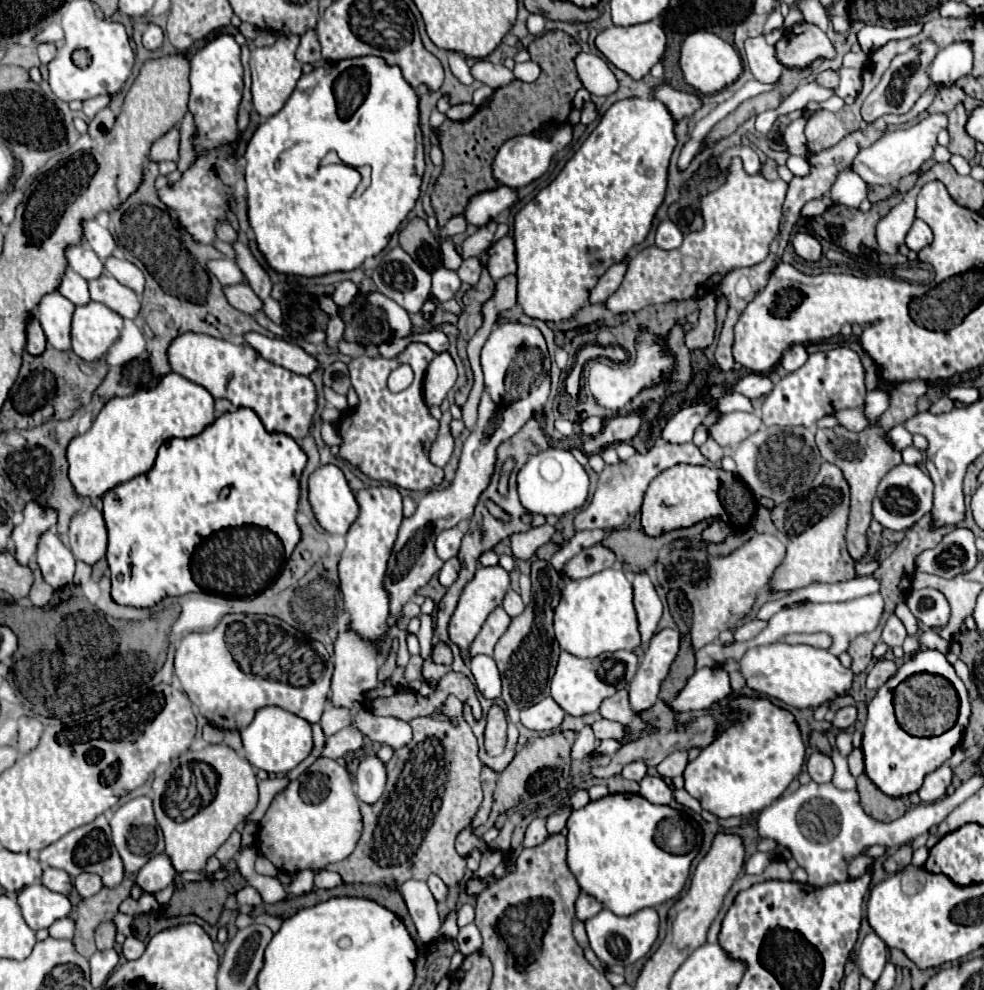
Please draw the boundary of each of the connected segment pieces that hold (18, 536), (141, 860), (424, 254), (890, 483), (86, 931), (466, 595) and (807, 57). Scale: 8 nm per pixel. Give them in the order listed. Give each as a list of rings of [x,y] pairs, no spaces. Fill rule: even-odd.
[[[29,502],[23,510],[23,524],[15,526],[11,540],[15,544],[15,560],[21,566],[27,566],[31,556],[35,554],[37,548],[37,540],[39,536],[49,530],[51,526],[55,526],[55,512],[53,510],[43,510],[39,504]]]
[[[141,796],[141,798],[133,798],[129,802],[125,802],[111,818],[111,830],[113,830],[113,842],[115,848],[119,850],[123,864],[125,864],[125,872],[127,874],[135,874],[141,870],[143,864],[147,864],[153,856],[163,854],[165,842],[163,842],[163,832],[155,820],[153,814],[153,804],[151,798]]]
[[[413,218],[399,232],[399,246],[425,270],[441,266],[441,246],[423,218]]]
[[[899,464],[885,474],[879,482],[875,500],[873,500],[873,518],[881,522],[889,530],[909,530],[915,522],[919,522],[933,508],[933,482],[919,468],[909,464]]]
[[[125,878],[117,888],[103,888],[99,894],[91,898],[83,898],[77,904],[77,920],[75,920],[75,950],[89,958],[95,948],[95,928],[111,914],[111,908],[119,908],[119,904],[131,896],[133,880]]]
[[[481,566],[481,568],[477,568],[475,578],[471,582],[467,582],[467,586],[463,588],[463,594],[459,598],[459,606],[455,608],[455,612],[449,620],[451,642],[455,642],[461,650],[467,650],[469,644],[479,634],[481,626],[485,624],[487,616],[503,602],[507,590],[509,590],[509,574],[501,566],[489,566],[489,568]]]
[[[799,22],[793,28],[787,28],[781,40],[775,44],[775,56],[785,68],[805,70],[817,58],[833,60],[837,52],[819,26]]]

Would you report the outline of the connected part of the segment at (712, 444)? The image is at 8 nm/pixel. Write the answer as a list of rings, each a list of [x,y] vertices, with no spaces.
[[[709,438],[699,450],[701,450],[701,454],[703,454],[709,462],[713,462],[713,464],[719,464],[721,458],[723,458],[723,448],[721,448],[713,438]]]

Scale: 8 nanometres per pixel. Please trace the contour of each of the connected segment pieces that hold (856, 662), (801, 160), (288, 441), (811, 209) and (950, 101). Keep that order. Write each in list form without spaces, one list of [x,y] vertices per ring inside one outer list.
[[[875,630],[871,634],[861,634],[859,638],[855,638],[855,642],[851,642],[847,652],[853,656],[851,670],[855,676],[859,676],[873,662],[871,652],[879,640],[881,640],[881,630]]]
[[[789,156],[787,168],[789,168],[795,176],[807,176],[809,170],[811,170],[811,166],[809,166],[809,162],[807,162],[805,156]]]
[[[237,408],[235,412],[225,412],[213,424],[209,424],[199,436],[167,440],[159,448],[155,466],[147,474],[133,478],[131,482],[125,482],[123,486],[115,486],[115,490],[109,490],[103,496],[103,516],[105,516],[107,530],[109,530],[107,562],[111,568],[113,600],[125,606],[133,606],[133,608],[149,608],[161,602],[165,596],[183,596],[187,592],[207,592],[207,594],[223,596],[225,590],[239,592],[239,586],[241,586],[241,592],[245,594],[251,594],[251,590],[259,592],[259,590],[269,588],[283,568],[283,552],[285,552],[285,560],[289,560],[293,548],[301,540],[301,530],[295,522],[295,512],[297,512],[297,502],[299,502],[299,478],[301,478],[305,464],[307,464],[307,456],[297,446],[297,442],[285,434],[269,434],[263,428],[259,416],[249,408]]]
[[[823,196],[823,198],[819,198],[819,200],[811,200],[811,202],[807,202],[805,206],[803,206],[803,210],[801,210],[801,214],[803,216],[819,216],[819,214],[823,214],[829,206],[833,204],[833,200],[829,198],[829,196]]]
[[[953,86],[953,88],[943,88],[943,90],[939,90],[939,94],[937,94],[937,98],[935,98],[935,106],[931,106],[929,110],[935,108],[935,114],[937,114],[937,112],[945,112],[945,114],[947,114],[951,108],[955,108],[955,104],[963,102],[963,98],[965,98],[965,92],[959,90],[957,86]]]

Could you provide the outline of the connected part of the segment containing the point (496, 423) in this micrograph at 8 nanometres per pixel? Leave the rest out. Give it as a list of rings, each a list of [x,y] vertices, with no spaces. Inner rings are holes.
[[[505,322],[493,328],[483,350],[481,368],[485,376],[485,390],[479,402],[479,418],[469,438],[463,444],[461,460],[453,482],[443,490],[433,490],[417,502],[417,512],[405,518],[393,554],[387,566],[387,592],[391,594],[391,622],[397,622],[405,602],[423,588],[435,572],[441,570],[443,560],[435,552],[435,536],[443,530],[459,526],[463,520],[471,520],[479,496],[489,486],[497,464],[497,448],[521,430],[521,426],[533,418],[535,412],[543,410],[549,390],[551,376],[543,366],[543,350],[547,350],[545,338],[539,328],[517,322]]]

